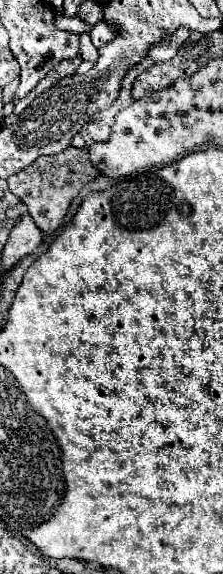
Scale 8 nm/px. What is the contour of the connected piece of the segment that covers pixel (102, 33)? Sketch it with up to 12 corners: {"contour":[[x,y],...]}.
{"contour":[[98,21],[90,35],[96,49],[118,37],[118,27]]}

